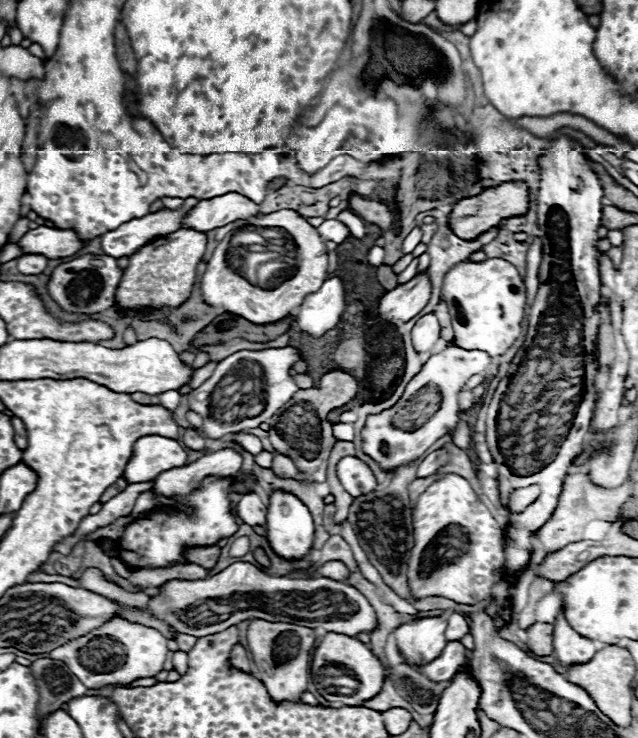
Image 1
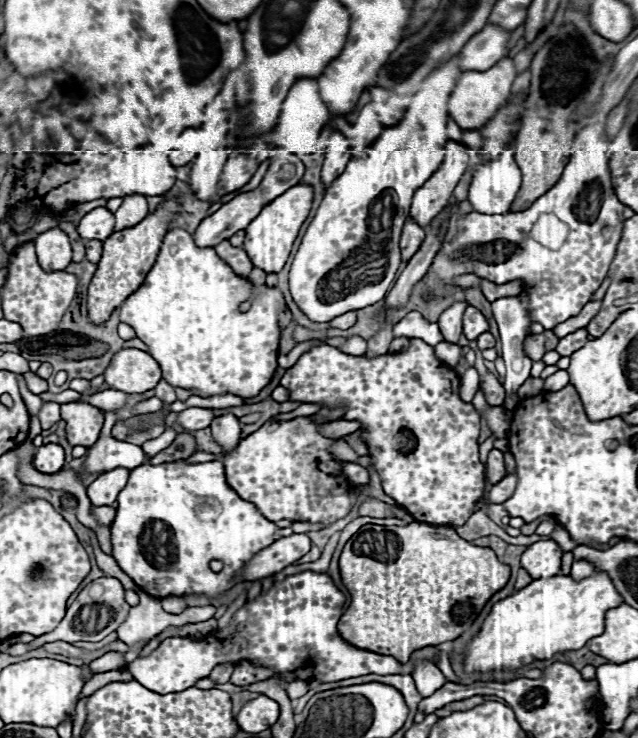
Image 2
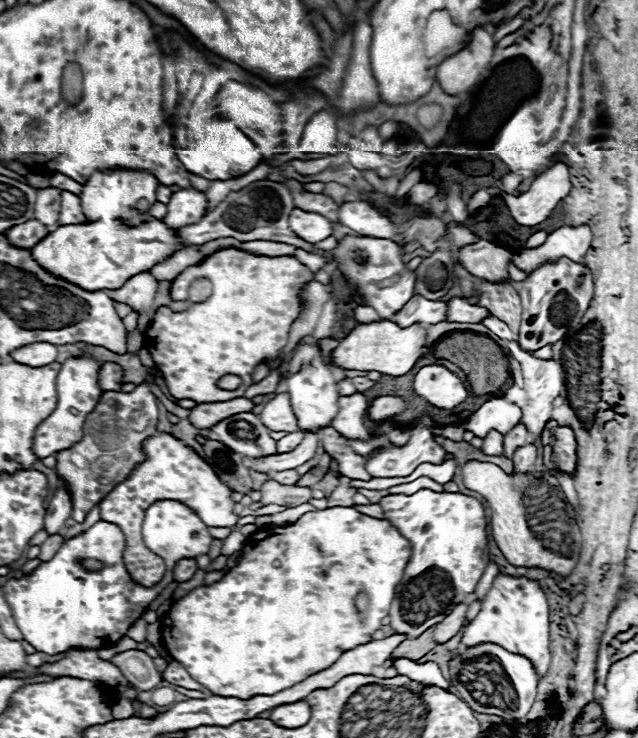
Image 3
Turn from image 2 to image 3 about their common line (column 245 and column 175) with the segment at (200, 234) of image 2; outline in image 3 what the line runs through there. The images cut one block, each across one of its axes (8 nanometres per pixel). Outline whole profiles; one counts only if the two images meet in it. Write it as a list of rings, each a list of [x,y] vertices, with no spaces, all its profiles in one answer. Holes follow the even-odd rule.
[[[178,190],[166,204],[168,212],[162,222],[168,228],[182,228],[186,224],[196,224],[206,210],[206,194],[198,190]]]

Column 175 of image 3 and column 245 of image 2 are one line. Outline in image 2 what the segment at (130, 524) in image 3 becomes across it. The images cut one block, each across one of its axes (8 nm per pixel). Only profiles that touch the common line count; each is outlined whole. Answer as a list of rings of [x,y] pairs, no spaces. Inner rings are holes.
[[[314,416],[264,422],[222,458],[226,482],[242,500],[256,504],[272,522],[290,520],[324,526],[334,524],[354,508],[358,488],[342,476],[342,460],[330,452],[330,446],[336,442],[348,442],[354,434],[326,438],[320,428],[322,422]]]

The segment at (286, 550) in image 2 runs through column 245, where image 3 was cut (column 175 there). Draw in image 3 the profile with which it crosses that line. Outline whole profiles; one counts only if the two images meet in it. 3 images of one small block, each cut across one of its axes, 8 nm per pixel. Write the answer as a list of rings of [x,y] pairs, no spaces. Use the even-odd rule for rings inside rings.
[[[180,560],[174,566],[174,580],[176,582],[186,582],[186,580],[190,580],[196,574],[196,570],[198,570],[196,560]]]

